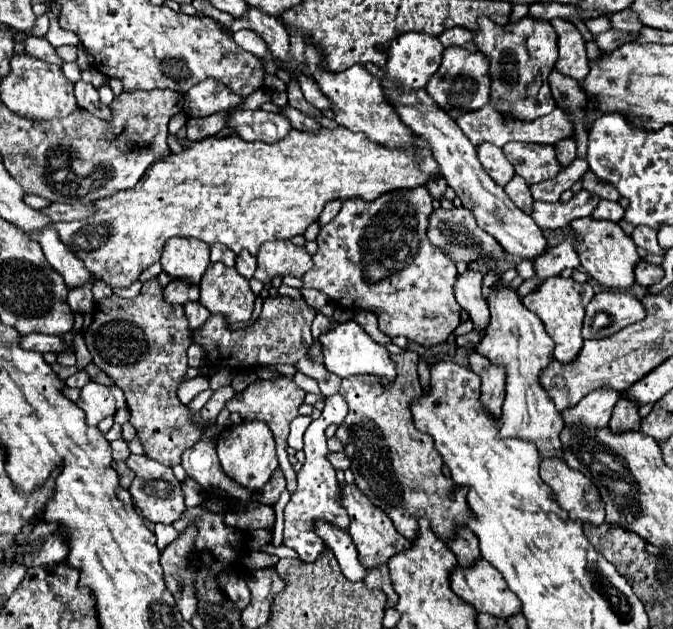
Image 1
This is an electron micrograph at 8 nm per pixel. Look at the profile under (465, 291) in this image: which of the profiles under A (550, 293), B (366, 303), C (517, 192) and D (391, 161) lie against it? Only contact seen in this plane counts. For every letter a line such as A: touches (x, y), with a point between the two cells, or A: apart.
A: apart
B: touches (454, 293)
C: apart
D: apart

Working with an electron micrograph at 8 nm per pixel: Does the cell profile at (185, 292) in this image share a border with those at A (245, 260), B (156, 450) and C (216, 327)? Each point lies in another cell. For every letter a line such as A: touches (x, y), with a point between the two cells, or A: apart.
A: apart
B: touches (169, 303)
C: apart

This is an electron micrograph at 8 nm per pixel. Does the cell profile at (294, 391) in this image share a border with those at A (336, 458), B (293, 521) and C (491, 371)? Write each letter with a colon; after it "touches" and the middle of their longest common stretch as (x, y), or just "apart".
A: apart
B: touches (296, 484)
C: apart

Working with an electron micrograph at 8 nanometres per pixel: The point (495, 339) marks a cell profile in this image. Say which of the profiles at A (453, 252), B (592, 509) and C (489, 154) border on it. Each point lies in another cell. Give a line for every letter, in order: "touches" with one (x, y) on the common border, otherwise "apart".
A: apart
B: touches (552, 457)
C: apart

